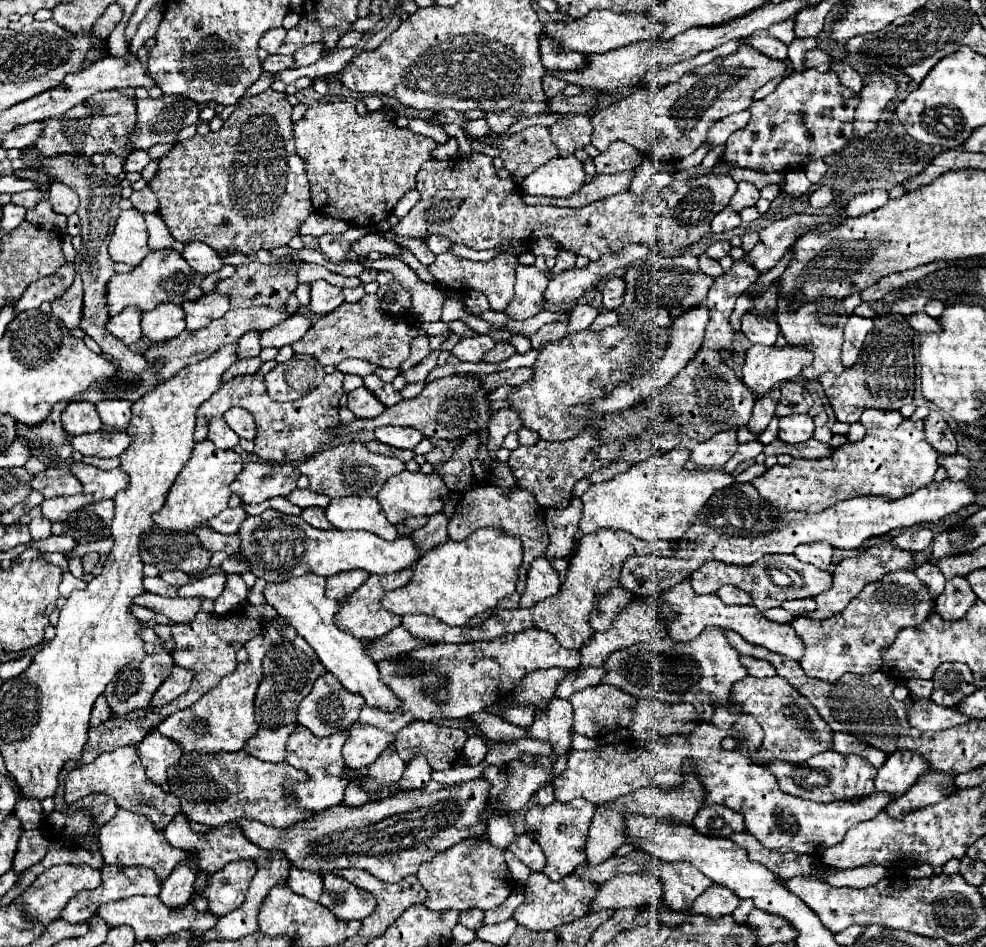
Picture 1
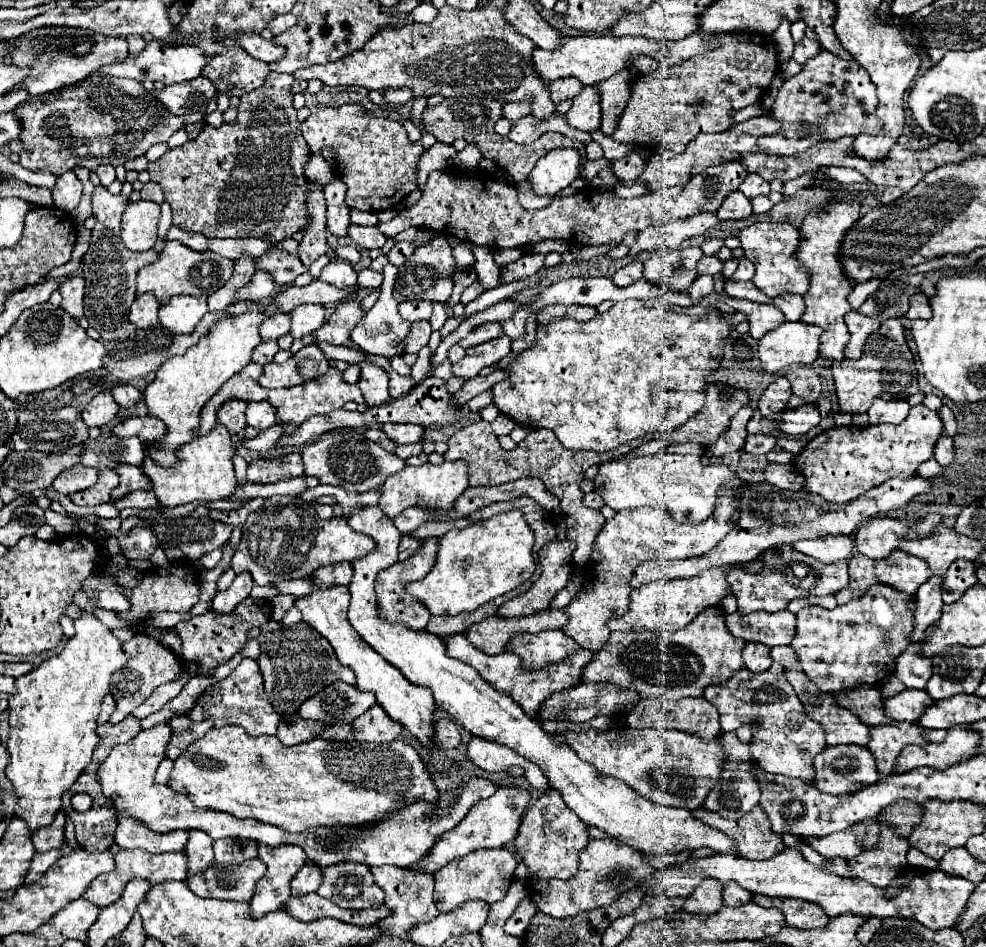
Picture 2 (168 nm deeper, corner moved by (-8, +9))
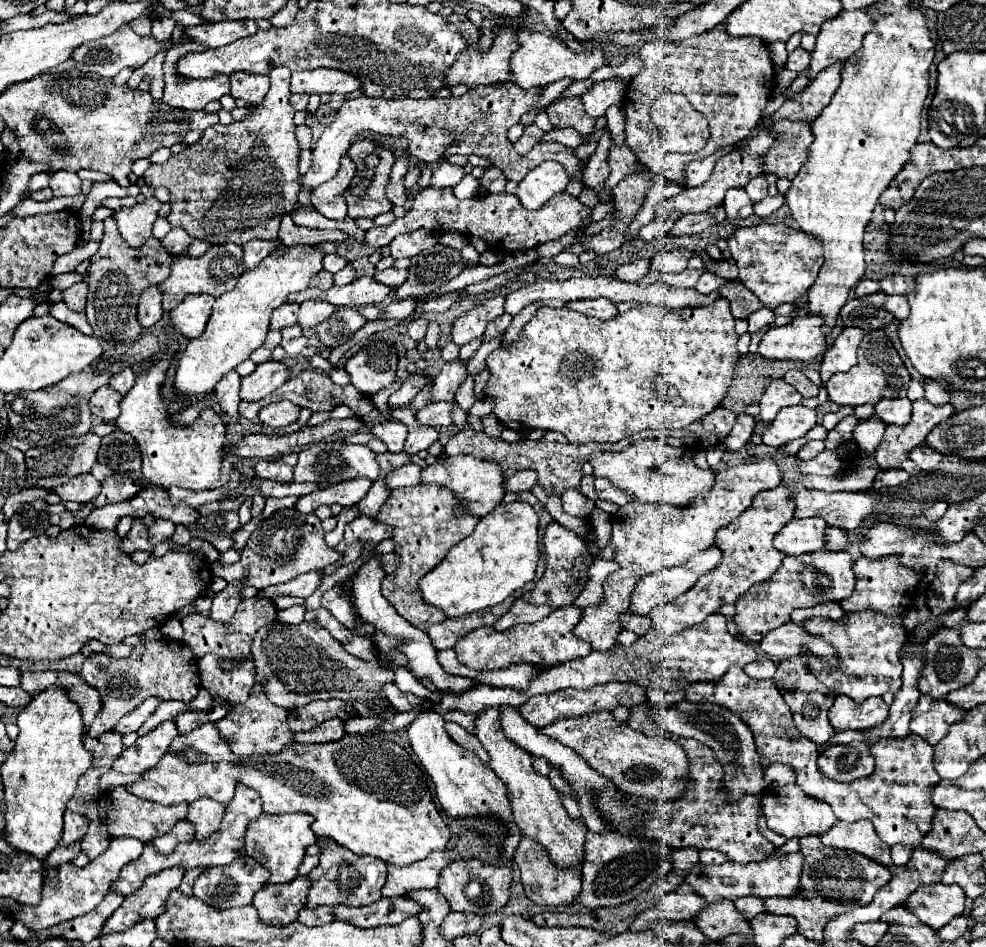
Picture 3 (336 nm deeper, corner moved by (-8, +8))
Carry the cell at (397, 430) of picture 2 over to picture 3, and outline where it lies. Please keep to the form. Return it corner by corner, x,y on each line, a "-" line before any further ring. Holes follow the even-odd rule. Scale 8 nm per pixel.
386,421
386,423
372,427
372,435
378,437
388,447
390,453
400,453
404,447
408,429
400,421

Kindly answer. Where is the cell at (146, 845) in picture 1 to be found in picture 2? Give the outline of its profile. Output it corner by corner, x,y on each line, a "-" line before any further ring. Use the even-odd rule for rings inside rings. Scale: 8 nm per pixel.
118,818
118,828
114,834
114,842
120,848
140,848
150,854
162,854
162,852
182,852
188,842
186,830
174,830
168,834
152,832
148,826
142,826
140,822
134,822
134,818

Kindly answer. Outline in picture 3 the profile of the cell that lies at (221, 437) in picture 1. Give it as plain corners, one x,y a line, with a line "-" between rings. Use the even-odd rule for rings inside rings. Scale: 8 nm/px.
236,371
226,373
216,387
216,397
220,401
220,407
230,417
238,417
238,405
240,405
240,375

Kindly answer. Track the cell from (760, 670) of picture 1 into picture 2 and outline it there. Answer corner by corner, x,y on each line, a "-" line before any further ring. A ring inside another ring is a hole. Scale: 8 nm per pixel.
748,642
742,650
742,658
744,658
744,664
750,672
764,672
772,666
770,648
762,646
760,642

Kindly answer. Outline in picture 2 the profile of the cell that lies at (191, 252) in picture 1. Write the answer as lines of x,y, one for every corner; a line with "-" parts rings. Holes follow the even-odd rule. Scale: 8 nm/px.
172,226
168,230
168,240
178,240
178,242
182,242
184,246
188,246
188,248
192,248
196,252
206,252
208,250
208,244
210,244
210,240
204,234
186,232
186,230
180,230
176,226

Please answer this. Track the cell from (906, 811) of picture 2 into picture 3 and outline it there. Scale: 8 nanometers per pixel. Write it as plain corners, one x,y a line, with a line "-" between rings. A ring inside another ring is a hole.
733,666
718,682
723,685
690,685
686,689
686,699
706,699
736,713
750,727
760,757
766,757
772,763
792,765
796,771
796,783
802,787
802,791
806,791
806,795
814,799
826,801
838,819
850,823
858,819
868,819
872,821
876,835
886,845
902,843
910,849
920,847
920,841
930,831
936,813
936,807
932,803
932,789
942,781
932,765
932,745
928,745
918,735
908,735
906,739
872,741
870,751
876,757
874,773
866,779
856,779
854,783
834,783
832,779
826,779
822,771
818,771
818,747
796,729
792,713
772,680
753,680
741,667

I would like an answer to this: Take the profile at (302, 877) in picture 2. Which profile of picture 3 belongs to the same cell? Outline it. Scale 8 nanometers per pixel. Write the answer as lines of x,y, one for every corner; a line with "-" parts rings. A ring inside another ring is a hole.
296,877
282,885
264,885
254,895
254,907
262,923
284,927
298,919
298,911
306,905
310,883
306,877

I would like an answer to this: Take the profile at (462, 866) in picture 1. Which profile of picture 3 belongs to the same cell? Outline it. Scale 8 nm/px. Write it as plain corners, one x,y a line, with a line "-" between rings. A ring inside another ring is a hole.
478,859
454,861
442,871
438,891
442,891
442,895
448,899
452,911
492,915
508,903
510,881
512,881
512,869
510,867
492,867
492,865
486,865
484,861
478,861

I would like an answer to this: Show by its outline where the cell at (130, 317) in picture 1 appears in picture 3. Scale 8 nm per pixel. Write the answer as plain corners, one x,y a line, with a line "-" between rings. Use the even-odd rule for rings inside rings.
158,285
148,287
142,291
138,301
138,321
142,327
152,327
162,317
162,293

